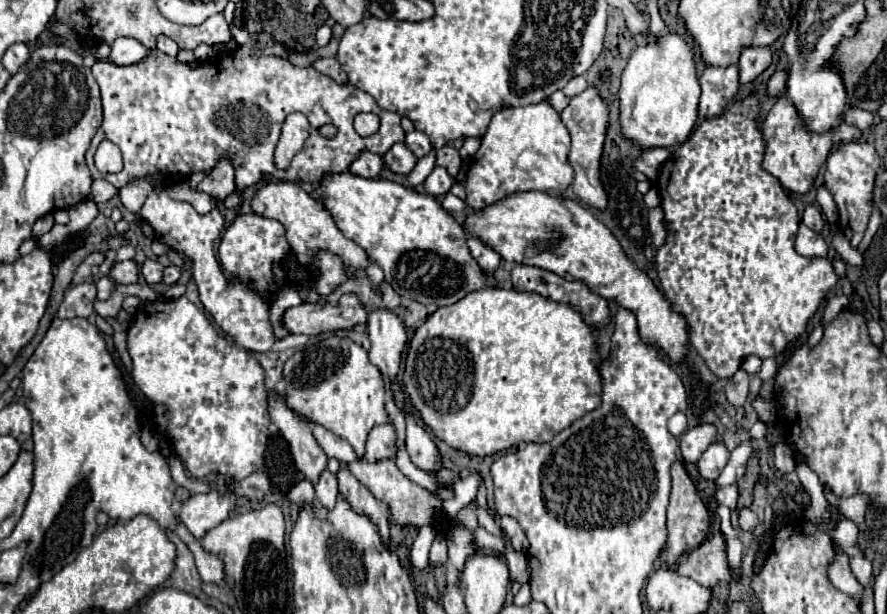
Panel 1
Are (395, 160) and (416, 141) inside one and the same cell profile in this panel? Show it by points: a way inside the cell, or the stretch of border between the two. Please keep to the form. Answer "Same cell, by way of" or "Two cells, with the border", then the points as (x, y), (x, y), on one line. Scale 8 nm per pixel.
Two cells, with the border (405, 143), (406, 146), (408, 146), (408, 148), (412, 150), (412, 152), (416, 154), (416, 156), (418, 156), (419, 159)

